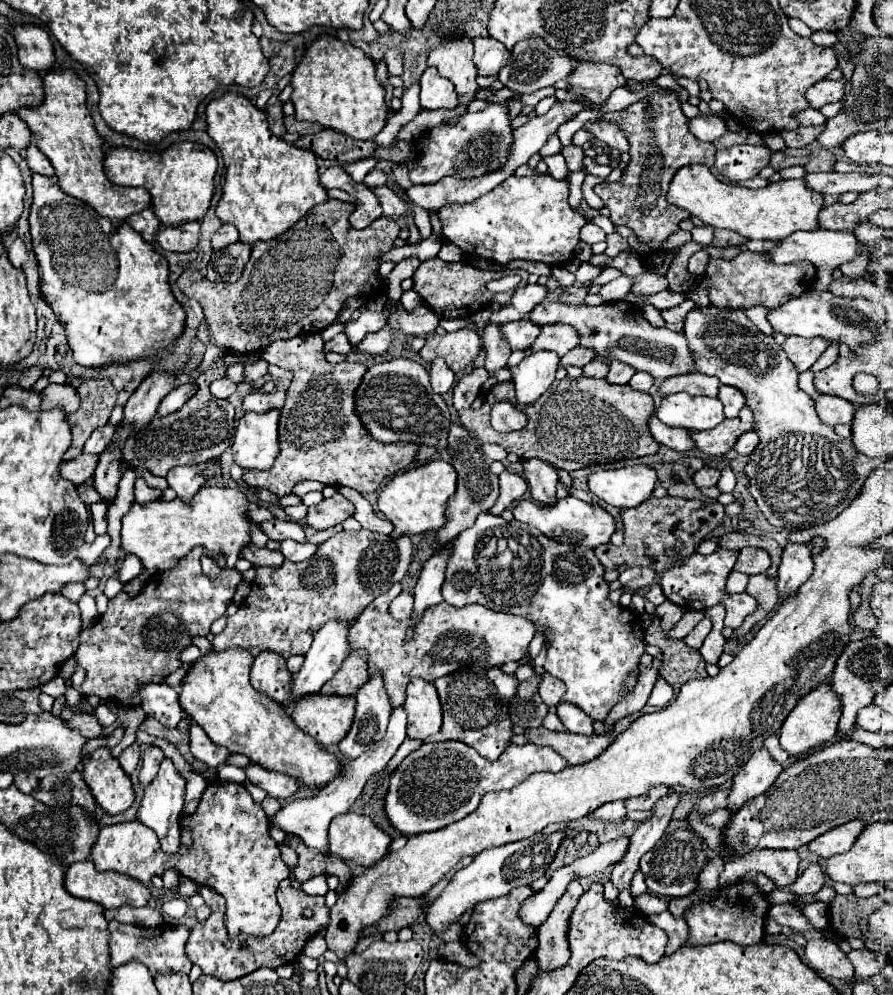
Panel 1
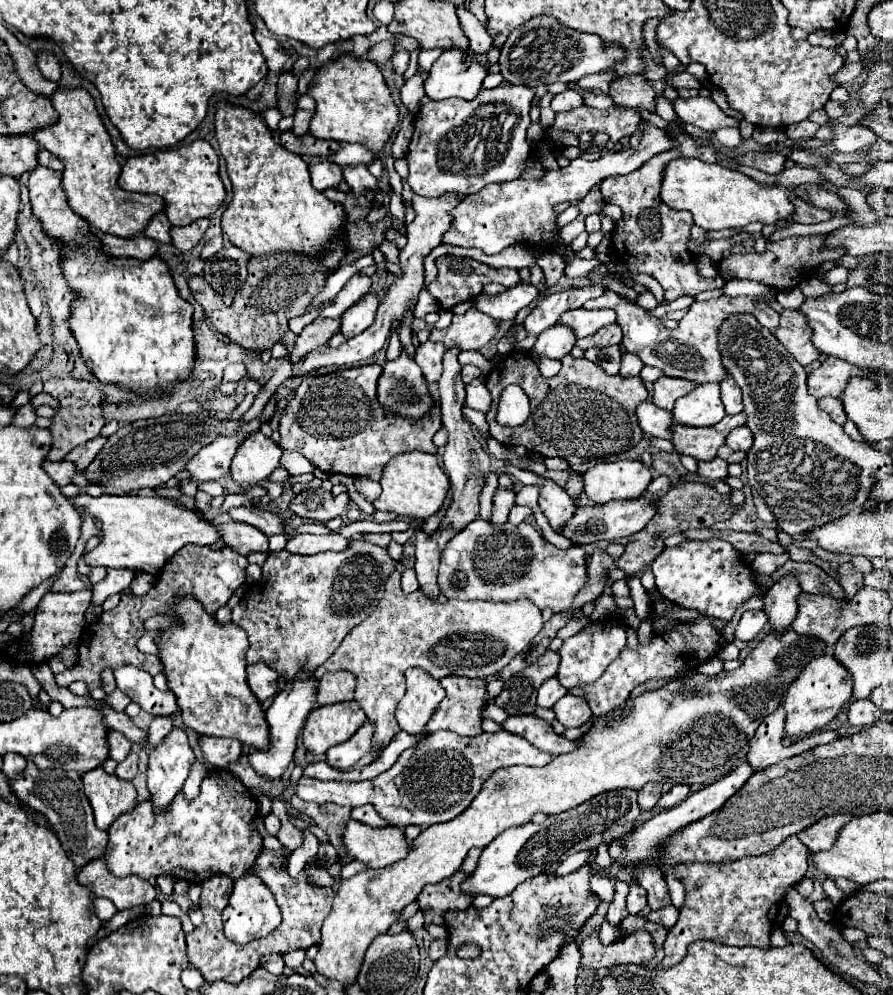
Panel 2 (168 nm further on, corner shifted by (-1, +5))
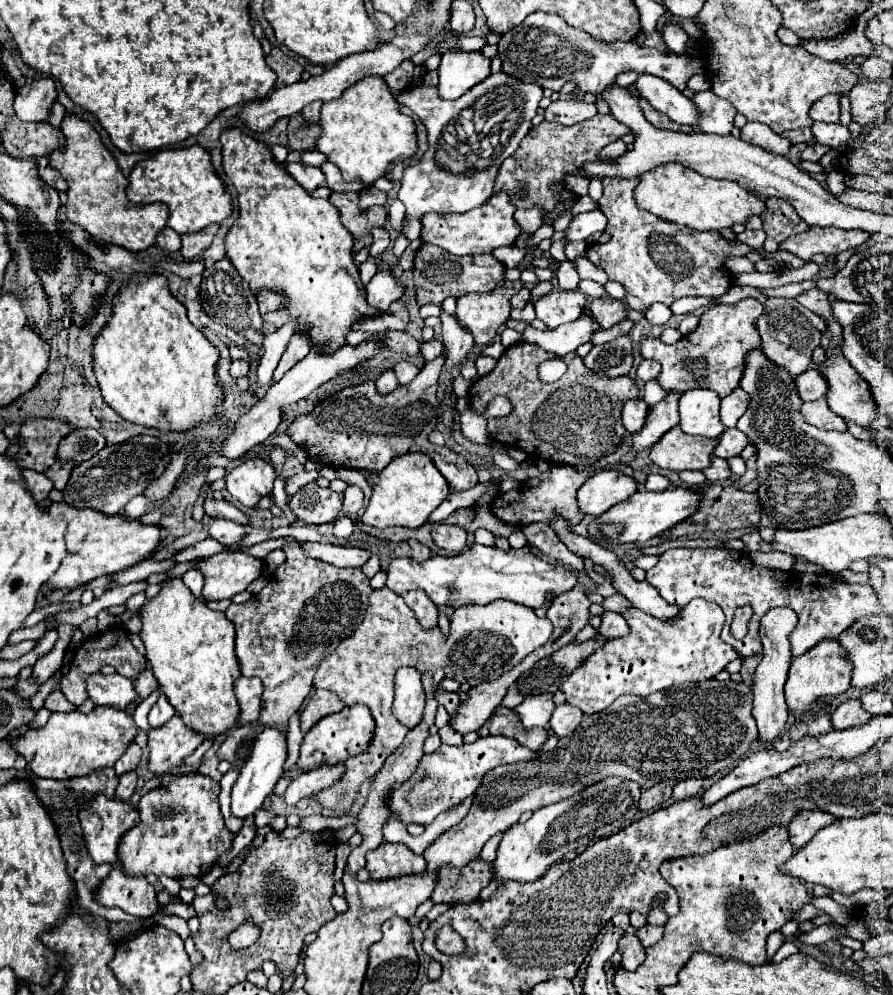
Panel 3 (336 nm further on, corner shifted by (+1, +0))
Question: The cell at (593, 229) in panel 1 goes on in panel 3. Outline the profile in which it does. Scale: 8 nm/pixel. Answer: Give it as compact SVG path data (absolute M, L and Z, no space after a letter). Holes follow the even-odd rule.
M601 210L577 214L567 228L567 240L587 240L595 232L603 232L605 226L607 226L607 218Z

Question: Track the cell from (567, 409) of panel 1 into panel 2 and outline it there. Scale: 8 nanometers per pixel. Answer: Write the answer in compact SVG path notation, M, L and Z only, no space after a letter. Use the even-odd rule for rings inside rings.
M513 349L507 355L503 355L487 373L485 387L493 397L493 407L487 413L491 437L509 447L525 445L529 453L539 453L541 457L561 457L569 465L579 465L589 463L593 459L603 459L609 455L629 451L643 439L643 431L639 429L635 417L635 407L643 403L649 395L643 381L639 377L619 377L619 375L611 377L603 373L599 365L587 361L585 357L575 359L571 355L565 355L561 359L561 371L555 377L545 379L541 377L529 351ZM511 383L519 385L531 401L531 415L527 419L527 425L505 427L499 425L495 419L501 391ZM581 403L591 403L583 405L583 417L581 417Z

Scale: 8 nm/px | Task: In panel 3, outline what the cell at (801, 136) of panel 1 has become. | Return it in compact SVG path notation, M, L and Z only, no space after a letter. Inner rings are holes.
M797 128L797 130L789 130L789 132L783 132L785 138L789 138L793 144L799 144L799 142L809 142L813 140L813 134L811 134L811 128Z

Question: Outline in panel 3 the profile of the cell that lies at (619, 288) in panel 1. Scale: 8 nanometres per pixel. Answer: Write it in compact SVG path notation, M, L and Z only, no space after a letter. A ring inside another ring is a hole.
M551 292L539 298L535 304L535 314L547 328L557 328L561 324L577 320L587 306L587 298L581 292Z

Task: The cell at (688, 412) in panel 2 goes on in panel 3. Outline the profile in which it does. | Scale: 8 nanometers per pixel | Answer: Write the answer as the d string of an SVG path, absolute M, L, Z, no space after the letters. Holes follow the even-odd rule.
M693 388L681 394L679 398L679 414L681 414L681 430L685 434L697 434L705 438L721 436L725 426L719 420L719 394Z

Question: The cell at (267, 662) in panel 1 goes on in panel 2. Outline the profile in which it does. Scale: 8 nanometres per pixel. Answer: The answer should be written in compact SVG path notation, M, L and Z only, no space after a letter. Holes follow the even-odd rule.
M255 663L247 667L247 685L251 693L255 693L257 701L263 703L269 697L275 697L279 687L279 675L273 669L267 669L263 663Z

